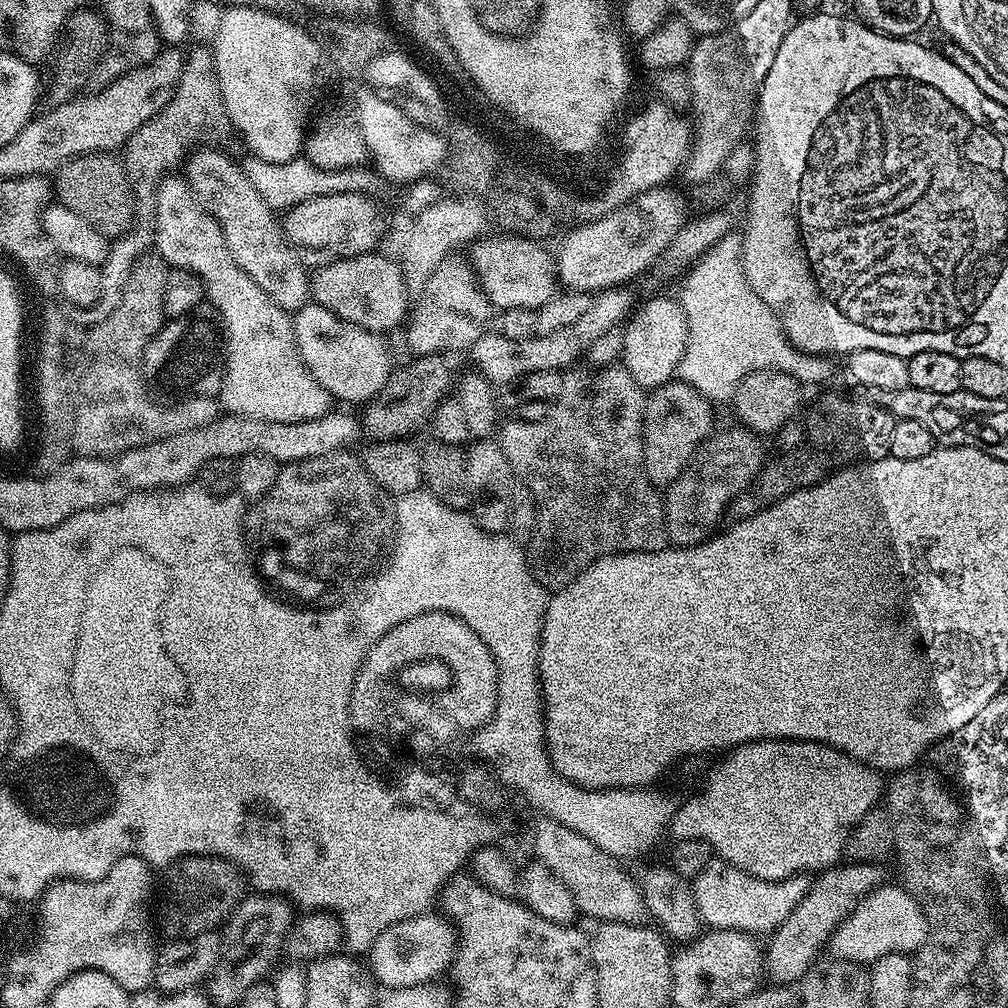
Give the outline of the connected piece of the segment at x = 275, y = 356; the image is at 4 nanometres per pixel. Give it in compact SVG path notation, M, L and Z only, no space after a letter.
M169 174L160 183L156 192L156 227L154 229L155 251L172 268L181 268L202 278L207 303L218 310L226 333L226 359L224 362L224 381L220 387L218 403L227 415L245 416L262 422L310 422L314 418L322 418L333 411L334 401L330 393L310 374L306 362L302 362L302 354L296 341L296 325L293 317L282 310L234 262L230 250L226 246L226 238L222 238L222 230L218 222L204 208L204 203L196 197L196 192L188 185L187 179L180 174Z

